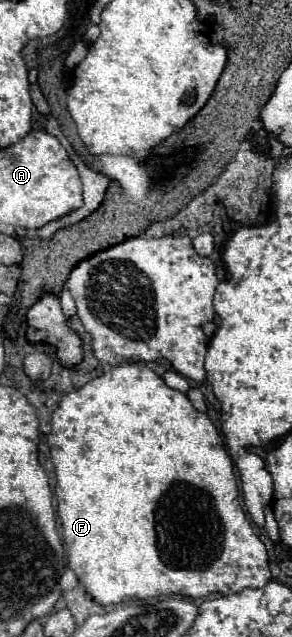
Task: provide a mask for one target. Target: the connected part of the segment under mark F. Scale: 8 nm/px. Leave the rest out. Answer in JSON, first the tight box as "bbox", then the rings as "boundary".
{"bbox":[40,364,271,618],"boundary":[[[123,364],[117,366],[103,376],[91,380],[83,388],[69,392],[63,396],[59,408],[53,412],[51,418],[51,434],[49,434],[50,456],[47,461],[40,462],[49,478],[51,488],[51,506],[55,512],[55,526],[63,544],[65,556],[65,570],[59,579],[61,598],[55,602],[53,610],[43,616],[49,618],[53,612],[67,608],[65,594],[75,590],[77,586],[83,588],[87,594],[93,596],[95,604],[104,612],[107,604],[121,604],[127,600],[146,600],[155,596],[183,596],[183,598],[205,598],[211,594],[235,594],[245,588],[263,588],[271,580],[269,559],[263,542],[255,536],[250,520],[239,500],[238,482],[233,474],[233,464],[223,448],[221,436],[217,428],[209,420],[207,414],[197,412],[189,398],[177,390],[171,390],[163,384],[163,380],[143,364]]]}

